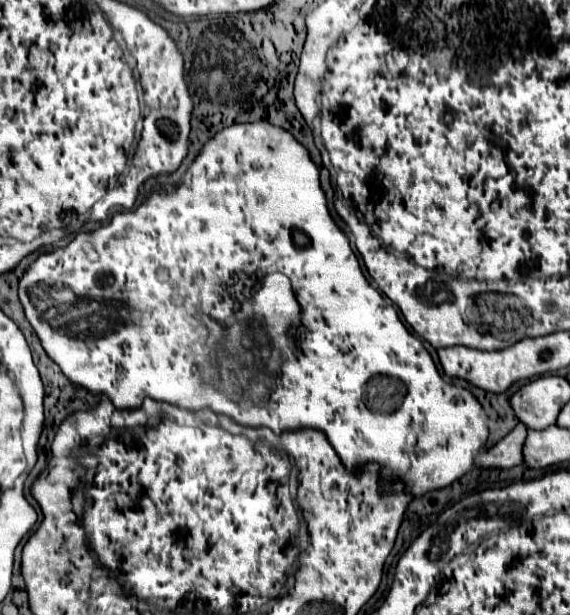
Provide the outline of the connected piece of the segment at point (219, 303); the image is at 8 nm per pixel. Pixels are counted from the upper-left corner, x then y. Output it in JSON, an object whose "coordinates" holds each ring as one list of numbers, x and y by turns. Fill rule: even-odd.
{"coordinates":[[269,122,235,124,235,126,221,130,219,134,215,134,215,138,211,138,203,146,201,154,197,156,197,160,193,162,193,166,189,168,181,186,175,192,171,192,171,194,153,192,137,210,115,214,97,232,79,234,65,248,49,252,49,254,41,254,31,264,31,268,25,272,25,276,19,280,19,298,25,308,27,320,35,328,45,352,51,356,51,360,55,360,55,364,59,364,63,374,71,382,87,388,89,392,111,398,111,402,117,408,123,408,123,410,139,408,145,398,153,398,153,400,179,404,179,406,191,408,191,410,209,406,215,412,229,414,239,424,269,426,271,430,275,430,275,434,279,434,283,430,297,430,303,426,317,428,327,434,327,440,331,442,331,446,335,448,335,452,339,454,339,458,343,460,343,464,349,470,357,470,357,466,361,462,363,464,379,462,383,466,381,476,387,476,387,482,401,478,405,482,407,490,415,496,421,496,433,488,435,490,445,488,451,482,459,480,465,472,469,472,473,468,473,456,483,448,483,444,489,436,489,418,487,418,483,406,475,400,475,396,469,390,443,380,443,376,439,374,437,366,433,364,429,352,423,348,423,344,411,332,407,332,405,324,399,320,397,310,389,302,385,302,383,296,363,276,358,258,349,246,349,238,339,230,339,226,333,222,333,218,327,210,327,200,325,200,325,193,321,188,319,170,311,162,309,152,287,130,273,126],[271,272,281,272,293,282,293,292,301,306,301,324,298,328,291,329,296,342,291,348,293,360,283,360,279,364,279,370,275,374,277,388,271,394,271,402,261,404,261,400,253,392,251,384,243,386,243,390,239,390,235,386,233,394,229,396,227,388,223,386,223,382,217,376,217,370,211,364,211,346,207,344,209,328,201,316,209,316,223,326,233,326,231,306,243,304,245,300,253,298,253,294,259,290,259,278,263,278,265,274,271,274]]}

